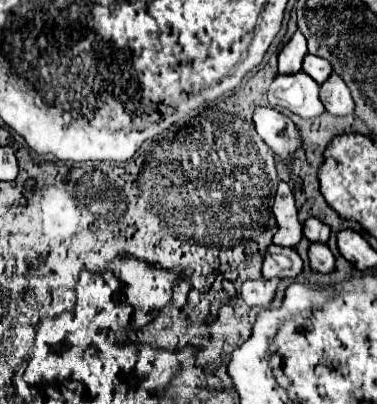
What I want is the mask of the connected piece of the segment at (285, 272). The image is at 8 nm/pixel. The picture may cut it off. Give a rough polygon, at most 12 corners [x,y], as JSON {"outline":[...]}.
{"outline":[[268,245],[264,277],[296,277],[302,259],[290,247]]}

